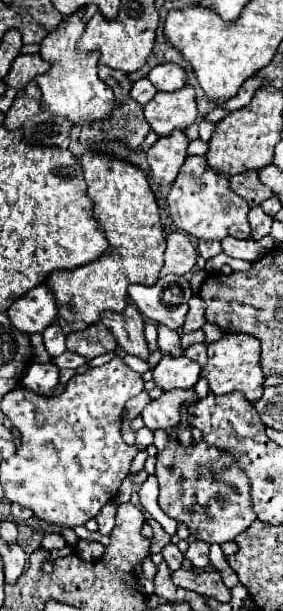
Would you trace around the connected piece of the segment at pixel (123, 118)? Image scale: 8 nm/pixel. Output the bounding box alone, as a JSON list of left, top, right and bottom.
[79,64,151,150]

